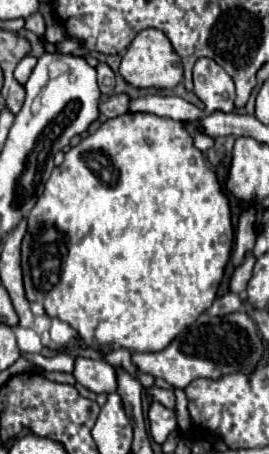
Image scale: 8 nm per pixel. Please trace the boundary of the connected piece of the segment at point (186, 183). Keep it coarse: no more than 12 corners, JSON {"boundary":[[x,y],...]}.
{"boundary":[[108,118],[28,216],[26,298],[160,352],[214,302],[228,198],[182,122]]}

